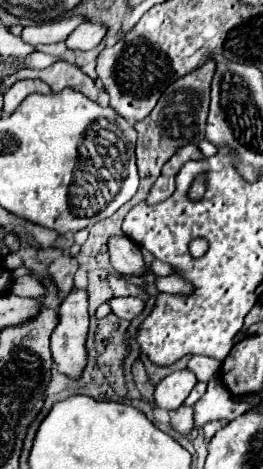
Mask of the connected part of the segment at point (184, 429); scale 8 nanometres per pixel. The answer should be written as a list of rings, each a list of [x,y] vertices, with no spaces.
[[[178,407],[170,411],[170,425],[180,435],[188,435],[192,431],[192,407]]]

